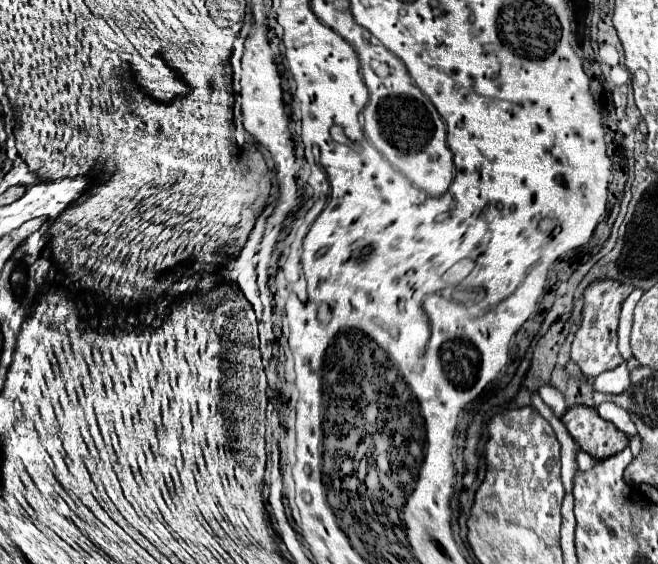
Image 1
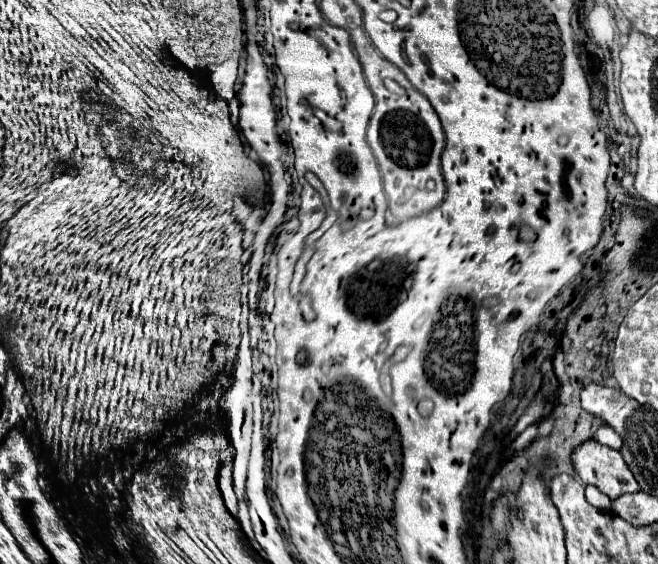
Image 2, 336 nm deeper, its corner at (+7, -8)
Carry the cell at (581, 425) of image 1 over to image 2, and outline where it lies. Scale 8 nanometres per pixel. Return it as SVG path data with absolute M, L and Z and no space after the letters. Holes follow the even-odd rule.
M594 439L576 449L576 473L582 475L582 483L598 487L610 499L640 491L622 455L614 449L606 449Z

